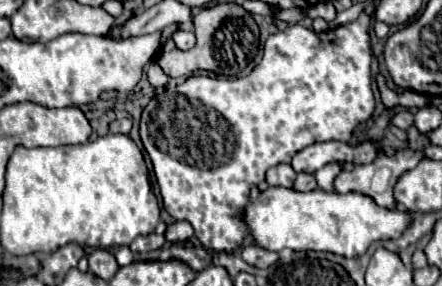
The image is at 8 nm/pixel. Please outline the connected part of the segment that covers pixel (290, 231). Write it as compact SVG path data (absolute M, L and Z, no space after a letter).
M269 187L265 189L255 203L249 203L241 211L241 219L249 227L249 233L253 235L255 243L267 251L281 251L281 249L293 249L293 251L331 251L343 257L359 257L363 255L373 241L379 239L397 239L411 223L411 215L405 211L389 211L385 207L379 207L371 197L367 195L355 195L355 193L327 193L321 189L299 193L295 189L283 189L283 187Z

